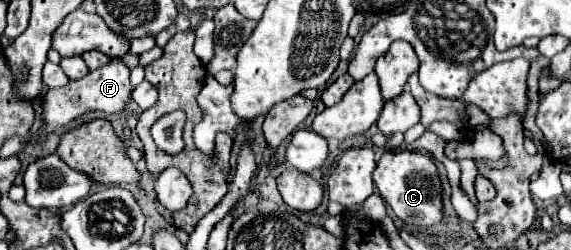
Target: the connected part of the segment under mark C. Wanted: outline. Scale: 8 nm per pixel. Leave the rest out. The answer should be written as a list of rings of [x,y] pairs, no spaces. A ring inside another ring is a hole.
[[[386,150],[382,158],[376,162],[372,172],[374,186],[378,188],[380,196],[388,202],[394,214],[414,226],[432,226],[442,218],[442,202],[440,202],[440,180],[432,158],[418,150],[400,150],[392,152]]]

